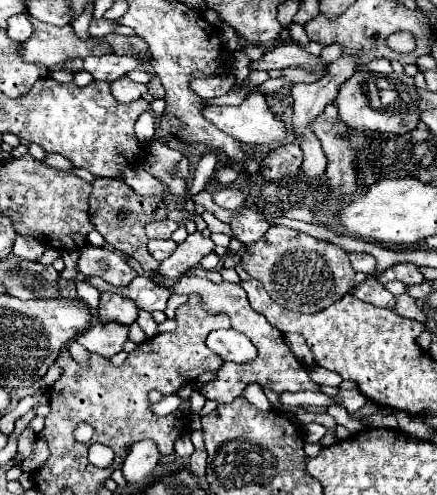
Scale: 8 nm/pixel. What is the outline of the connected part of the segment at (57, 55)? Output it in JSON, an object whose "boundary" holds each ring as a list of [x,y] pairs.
{"boundary":[[[35,19],[31,21],[35,23],[35,35],[31,35],[31,39],[27,39],[27,43],[21,49],[23,59],[27,59],[29,63],[53,67],[75,57],[85,59],[89,55],[111,53],[111,45],[103,37],[79,39],[71,25],[55,27],[39,23]]]}

